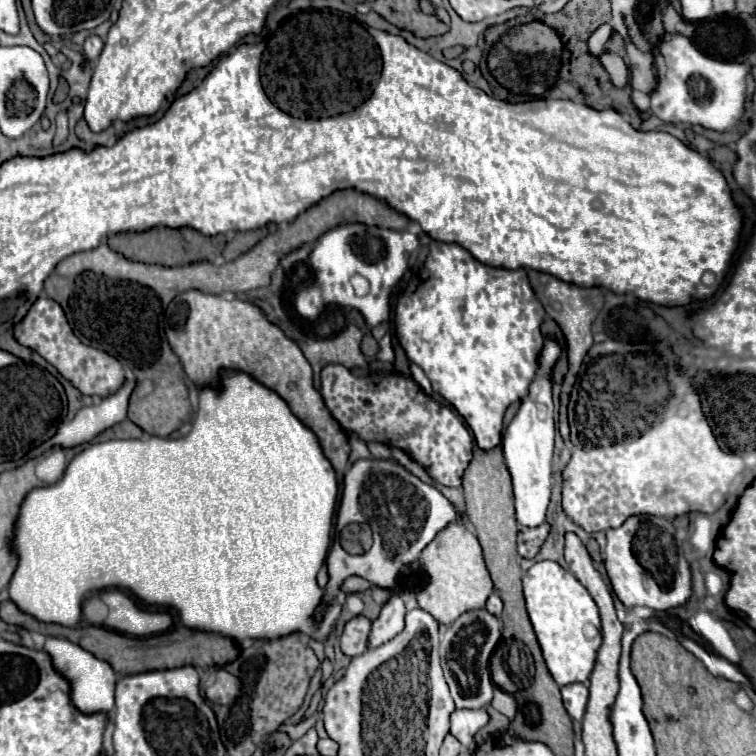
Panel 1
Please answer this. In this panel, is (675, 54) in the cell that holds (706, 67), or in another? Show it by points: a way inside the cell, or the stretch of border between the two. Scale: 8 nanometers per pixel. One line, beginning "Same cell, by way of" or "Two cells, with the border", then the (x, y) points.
Same cell, by way of (701, 67)

